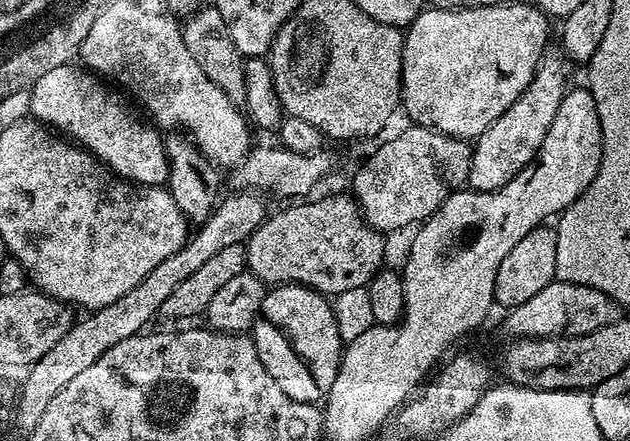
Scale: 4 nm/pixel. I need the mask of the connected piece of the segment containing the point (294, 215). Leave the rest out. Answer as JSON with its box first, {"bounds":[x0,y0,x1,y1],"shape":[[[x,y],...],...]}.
{"bounds":[246,193,387,297],"shape":[[[334,193],[321,201],[299,201],[287,205],[284,211],[268,214],[263,224],[247,238],[246,270],[251,271],[265,285],[282,285],[284,283],[302,283],[312,287],[320,295],[336,297],[349,289],[366,287],[377,272],[384,266],[383,254],[387,247],[383,244],[384,232],[374,231],[368,223],[363,222],[359,205],[350,194]]]}

